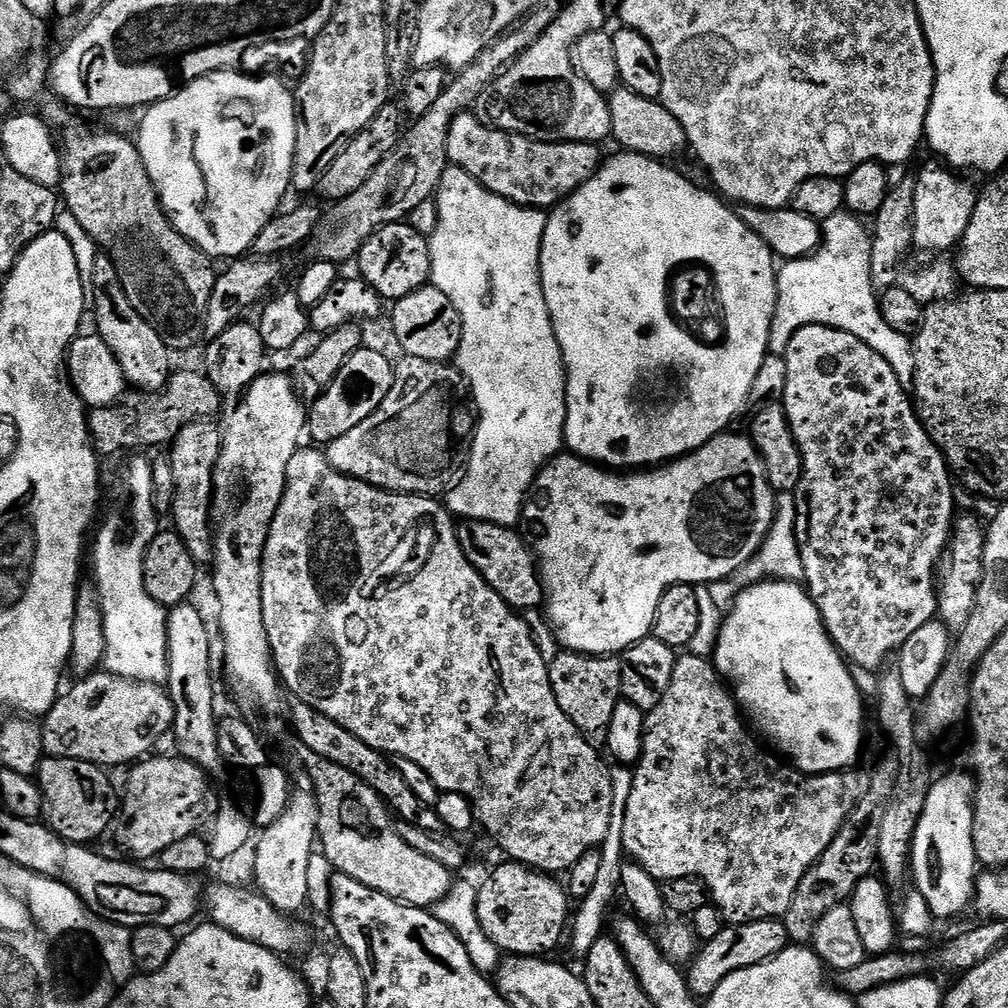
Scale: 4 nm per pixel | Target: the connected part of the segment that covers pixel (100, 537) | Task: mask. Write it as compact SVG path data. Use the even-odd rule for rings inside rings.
M136 454L124 468L120 485L116 488L117 500L113 512L96 536L96 549L91 549L90 560L96 563L94 587L100 593L100 605L104 615L106 650L103 671L111 676L141 680L163 685L168 678L167 620L168 612L144 589L142 562L150 542L156 537L156 512L167 517L176 493L174 476L168 472L164 480L156 476L152 480L152 468L144 454Z

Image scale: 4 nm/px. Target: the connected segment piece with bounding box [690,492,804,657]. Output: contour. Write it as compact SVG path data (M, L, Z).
M779 492L776 500L776 516L772 528L752 559L743 564L738 571L724 580L716 580L707 590L698 591L698 612L700 614L698 631L690 645L691 655L711 657L716 651L716 639L720 636L722 614L732 611L737 597L752 585L764 580L803 581L804 567L802 566L801 550L798 535L798 517L800 505L793 492Z

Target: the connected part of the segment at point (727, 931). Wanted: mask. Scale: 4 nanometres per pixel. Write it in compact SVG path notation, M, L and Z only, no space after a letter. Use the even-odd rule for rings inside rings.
M780 918L755 920L749 924L728 924L718 938L703 941L702 947L687 965L686 977L692 995L697 998L712 996L714 990L718 990L718 986L730 978L730 974L771 960L789 944L788 926Z

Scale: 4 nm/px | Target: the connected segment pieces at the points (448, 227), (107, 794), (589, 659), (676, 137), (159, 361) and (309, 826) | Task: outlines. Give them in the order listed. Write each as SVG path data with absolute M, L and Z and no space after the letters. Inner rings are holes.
M450 166L442 174L440 187L434 197L437 208L437 229L428 241L430 262L432 263L431 287L442 290L460 315L462 322L462 338L454 357L455 367L464 377L467 387L472 387L472 396L476 399L476 408L480 411L480 421L476 424L476 437L471 437L468 463L462 475L455 481L454 486L446 492L446 507L453 517L464 520L481 520L487 524L497 524L503 528L519 525L526 503L526 497L532 491L536 477L544 471L546 465L561 455L564 443L564 423L566 422L566 386L568 377L564 375L564 359L558 346L558 338L554 334L554 326L550 318L550 310L546 306L546 294L540 281L540 247L544 237L544 228L548 225L548 217L539 208L527 208L513 204L504 197L480 185L464 169Z
M45 755L40 769L35 774L42 794L43 823L47 824L51 832L61 836L68 844L95 845L95 840L108 827L108 831L113 827L114 817L122 804L121 797L118 795L118 788L112 785L112 780L107 775L111 776L98 764L82 762L78 758L58 758L57 756Z
M560 650L548 664L548 677L558 706L562 706L566 718L574 722L577 730L593 734L592 732L603 733L608 729L622 704L622 670L620 660L615 655L583 656L580 652Z
M623 86L617 87L609 95L608 105L611 108L611 128L613 141L620 143L625 152L637 152L649 156L651 160L671 161L671 156L680 156L688 148L686 130L670 110L660 100L642 98Z
M97 255L92 287L96 303L94 309L95 331L114 354L114 358L120 364L125 381L131 387L133 384L134 387L141 388L139 391L144 394L161 392L168 384L169 375L174 368L171 358L168 357L171 356L170 350L166 346L166 342L162 342L158 330L154 330L154 326L150 326L150 322L146 322L142 318L142 314L138 314L138 310L134 310L134 306L130 306L130 298L126 298L126 294L122 290L111 255Z
M305 786L291 793L284 813L269 828L259 833L256 844L256 884L261 896L278 911L294 914L308 904L306 866L318 844L316 835L316 798L311 787ZM260 836L260 841L259 840ZM313 847L313 848L312 848Z

